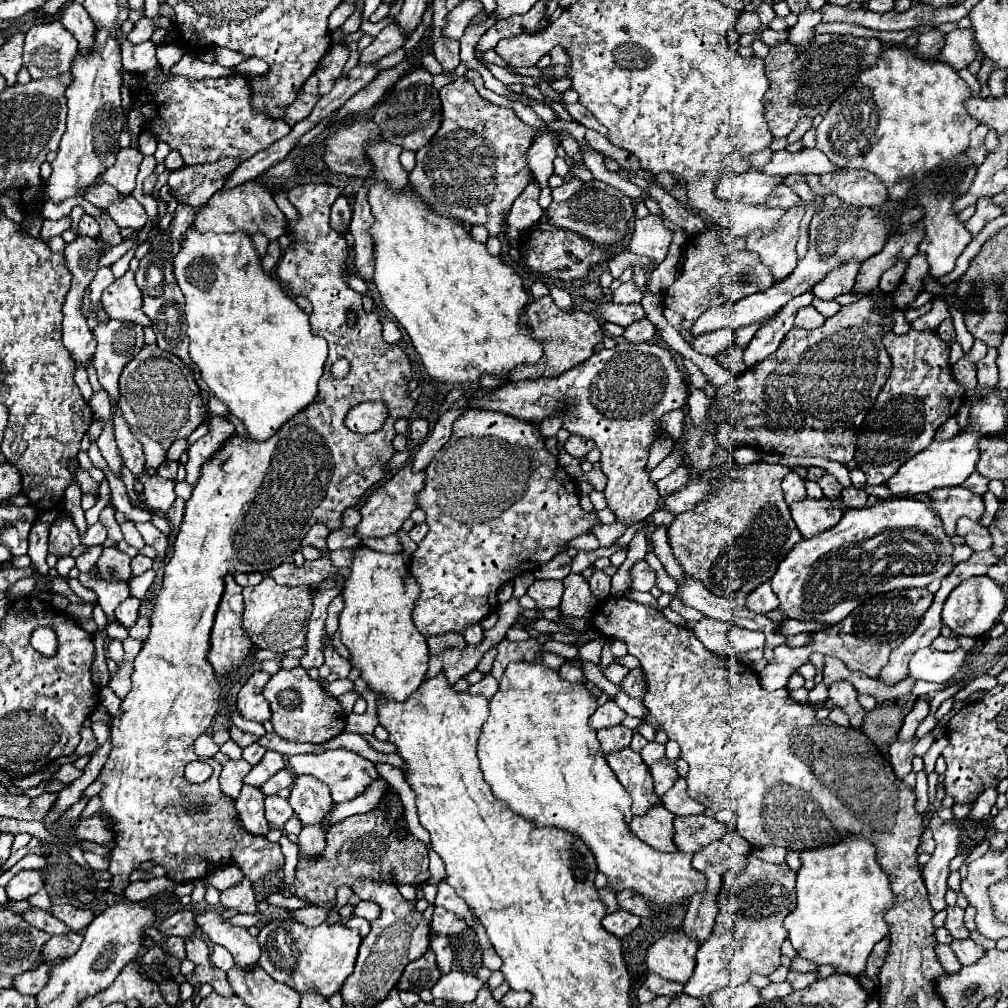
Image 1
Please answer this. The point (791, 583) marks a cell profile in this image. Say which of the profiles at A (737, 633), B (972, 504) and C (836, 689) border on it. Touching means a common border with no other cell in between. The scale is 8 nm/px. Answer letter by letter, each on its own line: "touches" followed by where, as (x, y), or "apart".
A: apart
B: touches (941, 524)
C: apart

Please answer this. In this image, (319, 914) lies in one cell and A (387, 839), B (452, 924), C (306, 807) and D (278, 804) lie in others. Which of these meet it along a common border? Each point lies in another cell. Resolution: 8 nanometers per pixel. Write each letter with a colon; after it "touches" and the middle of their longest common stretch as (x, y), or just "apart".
A: touches (322, 904)
B: apart
C: apart
D: apart

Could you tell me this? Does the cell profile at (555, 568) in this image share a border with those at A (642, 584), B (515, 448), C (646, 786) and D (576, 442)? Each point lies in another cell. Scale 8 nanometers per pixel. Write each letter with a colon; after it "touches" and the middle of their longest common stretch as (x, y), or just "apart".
A: apart
B: touches (549, 560)
C: apart
D: apart

